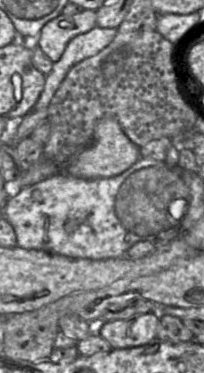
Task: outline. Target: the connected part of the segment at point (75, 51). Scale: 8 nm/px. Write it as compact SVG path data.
M96 26L87 33L74 37L67 44L59 61L53 64L46 76L45 87L36 102L35 110L48 110L48 106L69 70L83 60L93 57L106 48L116 37L116 28Z

